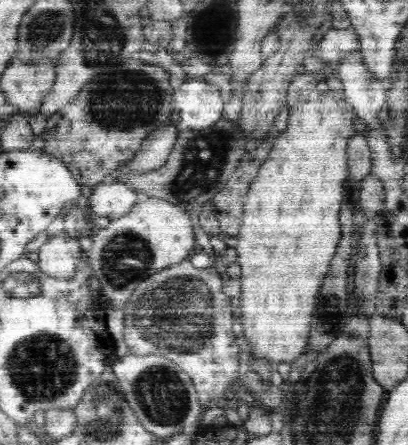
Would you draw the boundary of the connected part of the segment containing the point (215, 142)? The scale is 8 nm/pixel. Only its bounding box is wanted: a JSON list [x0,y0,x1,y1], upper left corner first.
[120,117,248,209]

